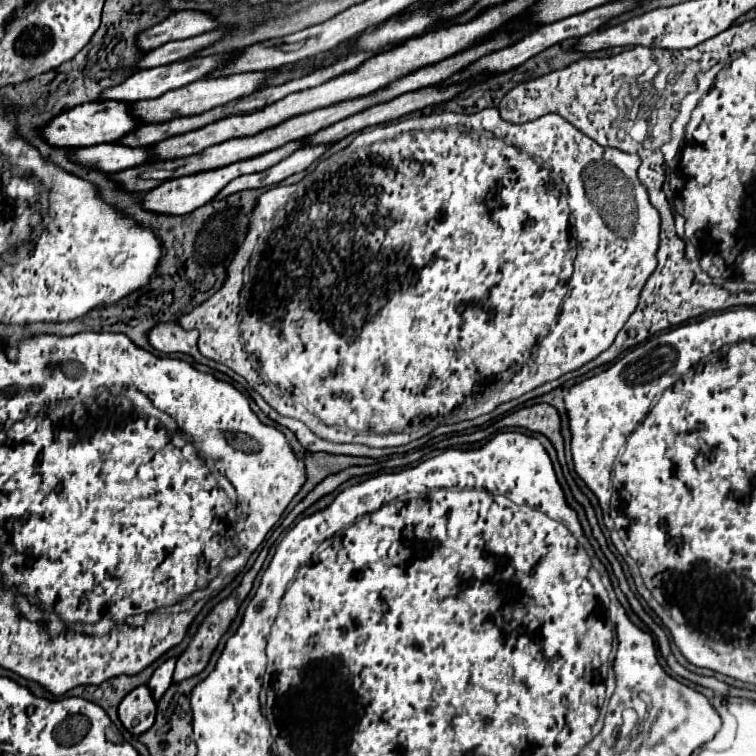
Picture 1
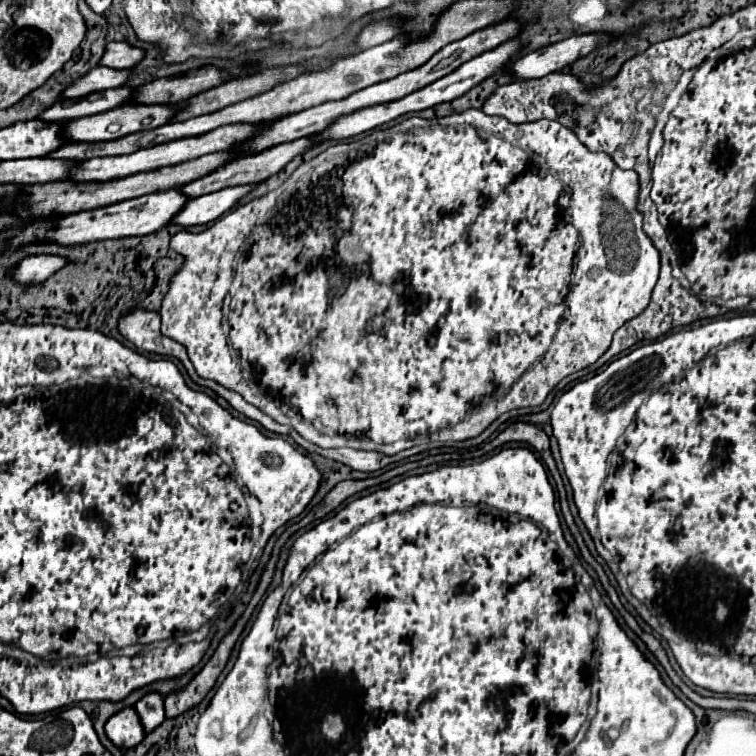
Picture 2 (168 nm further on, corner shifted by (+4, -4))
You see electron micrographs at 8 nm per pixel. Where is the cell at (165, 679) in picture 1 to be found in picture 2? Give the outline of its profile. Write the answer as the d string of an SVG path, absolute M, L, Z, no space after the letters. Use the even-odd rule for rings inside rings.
M148 693L136 703L136 713L140 717L140 723L144 727L144 733L152 733L158 725L164 721L164 701L158 693Z

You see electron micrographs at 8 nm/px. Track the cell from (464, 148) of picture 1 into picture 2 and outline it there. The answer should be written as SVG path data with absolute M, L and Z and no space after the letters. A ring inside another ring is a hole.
M468 109L466 113L448 115L444 119L412 117L412 119L406 119L406 121L402 121L402 123L390 127L390 129L378 129L378 131L374 131L374 133L358 139L358 141L330 145L326 151L322 151L314 159L304 161L278 189L274 189L274 191L270 191L270 193L266 193L262 197L256 197L256 199L248 201L246 205L236 207L234 211L224 213L220 219L216 219L202 233L190 233L190 231L176 233L172 237L170 245L172 245L172 249L178 255L184 257L184 263L172 275L170 287L168 287L166 295L162 297L162 305L160 305L162 333L166 337L174 339L176 343L186 345L188 357L190 357L190 361L192 361L192 365L194 365L194 369L196 369L196 373L200 377L212 379L212 381L220 383L222 387L240 393L246 403L256 405L260 411L270 415L274 421L280 421L284 425L294 427L304 439L308 439L308 441L312 441L312 443L316 443L316 445L320 445L324 449L330 449L330 447L354 447L354 449L376 449L376 451L380 451L384 455L396 455L396 453L400 453L404 449L410 449L414 445L420 445L420 443L430 443L430 441L466 441L466 439L478 437L492 421L496 421L506 411L522 409L522 407L540 407L544 403L544 399L548 397L548 393L564 377L568 377L570 373L576 373L580 369L590 367L594 361L598 361L608 351L608 347L612 343L612 335L616 333L618 327L622 327L626 321L638 317L648 307L652 289L654 289L654 285L658 281L660 255L654 249L652 241L642 231L642 215L636 211L636 193L638 193L638 175L634 171L622 171L622 169L618 169L614 165L614 161L606 153L594 153L594 151L590 151L584 143L578 141L576 133L572 129L564 127L558 121L540 119L540 121L534 121L534 123L514 125L514 123L506 121L504 117L490 117L490 115L482 113L480 109ZM226 293L230 293L230 335L224 335L224 331L222 331L222 303L224 303L224 295Z

